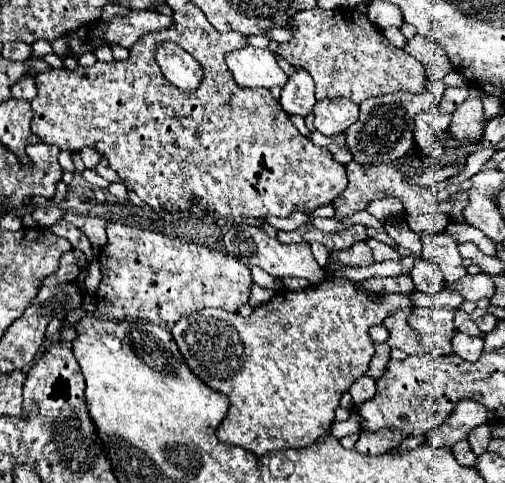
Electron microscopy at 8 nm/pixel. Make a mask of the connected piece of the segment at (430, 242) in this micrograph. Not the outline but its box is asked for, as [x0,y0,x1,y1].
[420,230,466,284]

